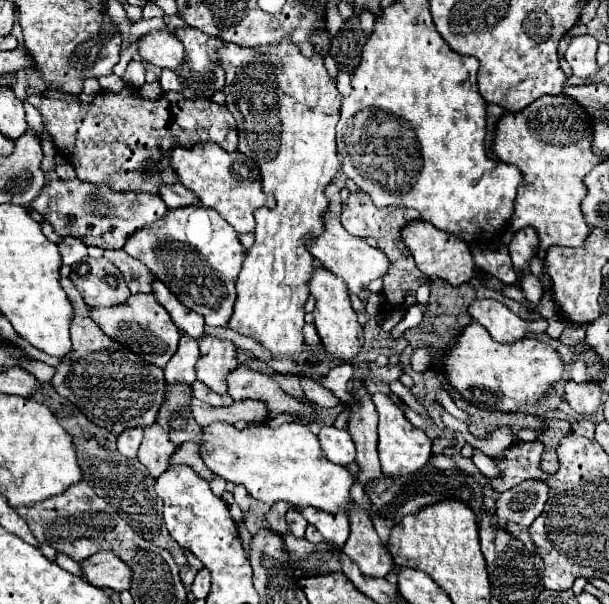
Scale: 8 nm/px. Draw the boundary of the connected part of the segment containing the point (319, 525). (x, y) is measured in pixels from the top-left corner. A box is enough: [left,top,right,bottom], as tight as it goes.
[302,507,350,547]

